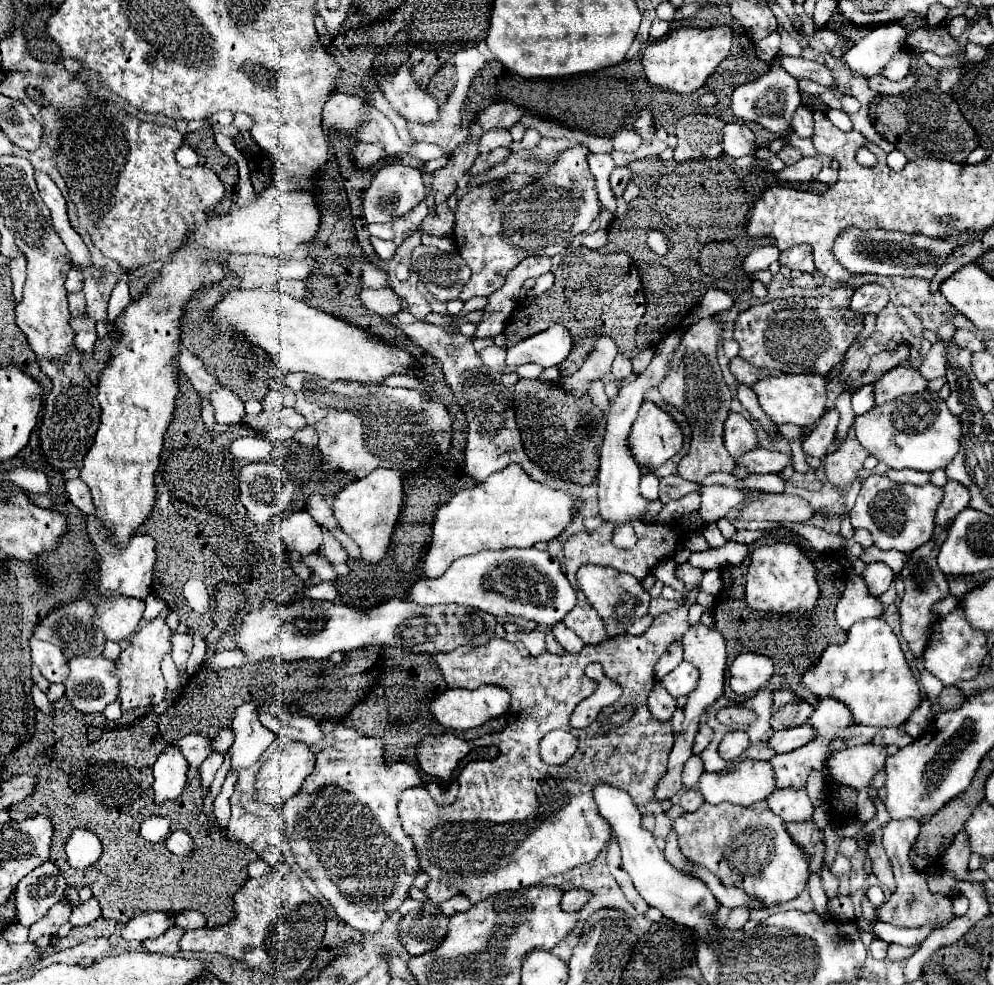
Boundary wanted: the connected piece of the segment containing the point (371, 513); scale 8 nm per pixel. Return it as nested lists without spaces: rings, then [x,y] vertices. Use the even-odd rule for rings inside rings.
[[[379,468],[369,476],[347,484],[335,498],[335,518],[343,532],[357,542],[365,562],[379,562],[389,550],[391,534],[403,508],[403,480],[405,476],[401,472]]]

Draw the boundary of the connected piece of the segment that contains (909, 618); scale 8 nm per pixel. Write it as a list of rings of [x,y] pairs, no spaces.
[[[931,538],[927,544],[919,546],[907,564],[903,566],[903,582],[905,582],[905,596],[901,600],[901,634],[909,646],[909,650],[921,658],[929,640],[931,632],[931,622],[935,620],[933,616],[933,604],[949,594],[949,584],[945,574],[937,566],[937,544],[935,538]]]

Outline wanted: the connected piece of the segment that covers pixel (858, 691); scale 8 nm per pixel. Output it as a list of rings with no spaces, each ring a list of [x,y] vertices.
[[[867,618],[851,626],[847,642],[841,646],[827,646],[817,660],[815,668],[811,668],[803,676],[803,684],[819,698],[831,696],[849,706],[853,712],[853,718],[859,720],[863,726],[879,726],[879,728],[897,728],[905,724],[915,708],[919,708],[923,696],[919,690],[919,684],[913,676],[913,672],[907,668],[907,660],[903,656],[903,650],[899,646],[897,636],[889,628],[889,624],[883,618]]]

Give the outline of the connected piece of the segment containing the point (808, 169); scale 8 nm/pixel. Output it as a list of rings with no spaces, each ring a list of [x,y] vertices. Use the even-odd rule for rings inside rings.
[[[803,158],[797,164],[783,168],[775,176],[781,178],[781,180],[787,180],[787,182],[809,182],[809,180],[817,178],[819,170],[821,170],[819,158]]]

